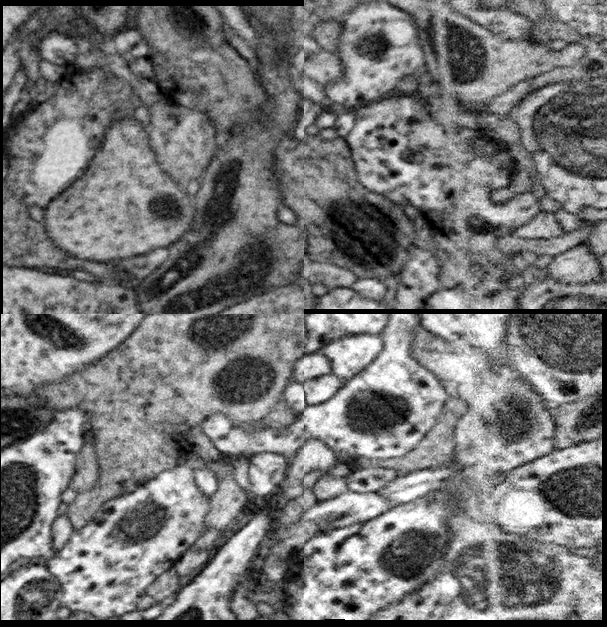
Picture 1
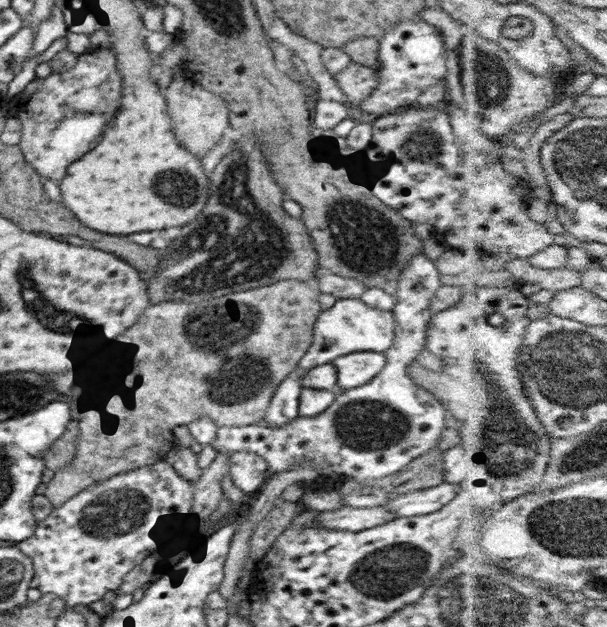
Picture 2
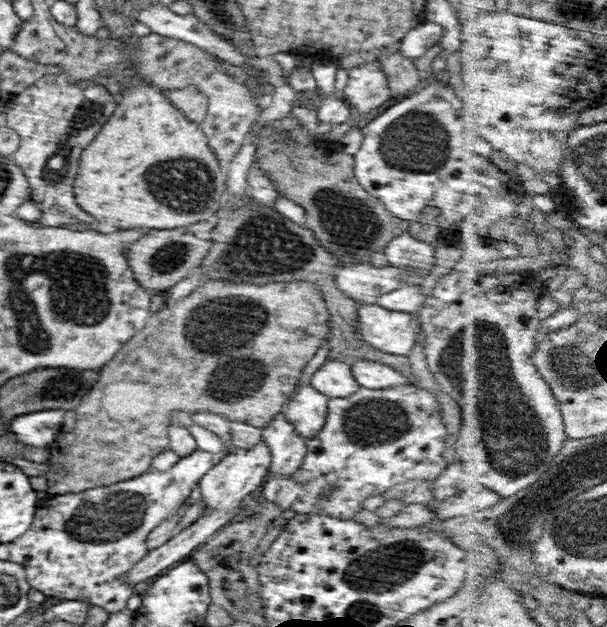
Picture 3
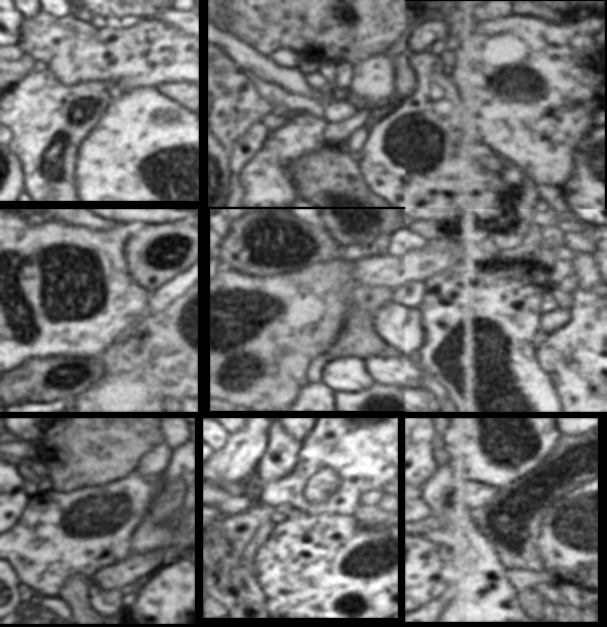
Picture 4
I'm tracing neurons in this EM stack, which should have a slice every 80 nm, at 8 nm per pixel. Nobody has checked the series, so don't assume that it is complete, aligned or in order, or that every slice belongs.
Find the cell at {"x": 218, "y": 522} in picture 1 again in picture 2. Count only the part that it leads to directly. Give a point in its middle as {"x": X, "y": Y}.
{"x": 207, "y": 496}

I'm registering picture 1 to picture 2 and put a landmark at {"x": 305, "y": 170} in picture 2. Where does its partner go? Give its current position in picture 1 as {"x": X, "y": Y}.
{"x": 292, "y": 176}

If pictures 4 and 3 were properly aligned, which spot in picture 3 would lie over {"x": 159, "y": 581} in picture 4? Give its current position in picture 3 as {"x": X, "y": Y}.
{"x": 167, "y": 585}

